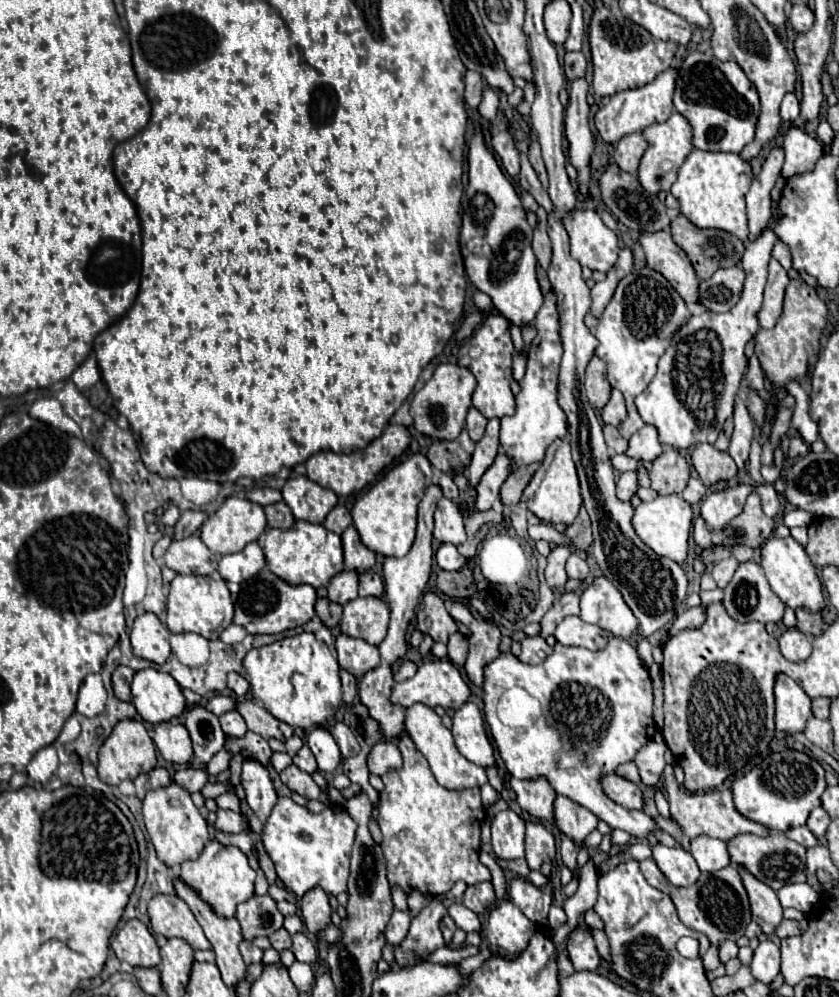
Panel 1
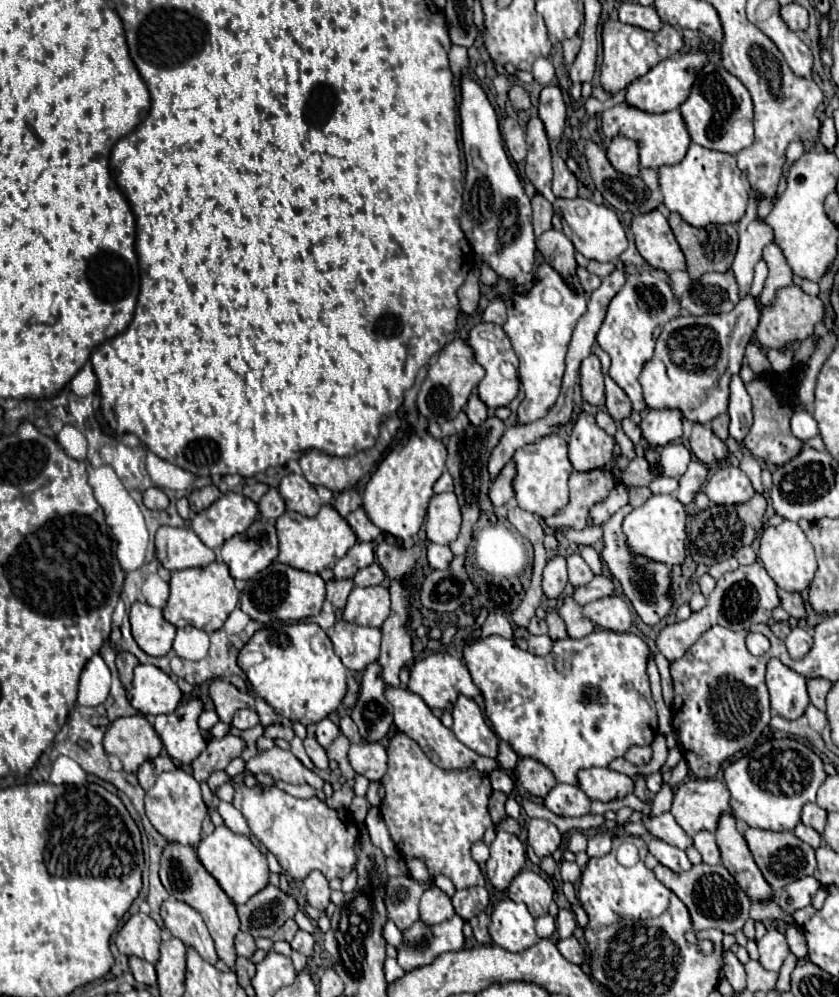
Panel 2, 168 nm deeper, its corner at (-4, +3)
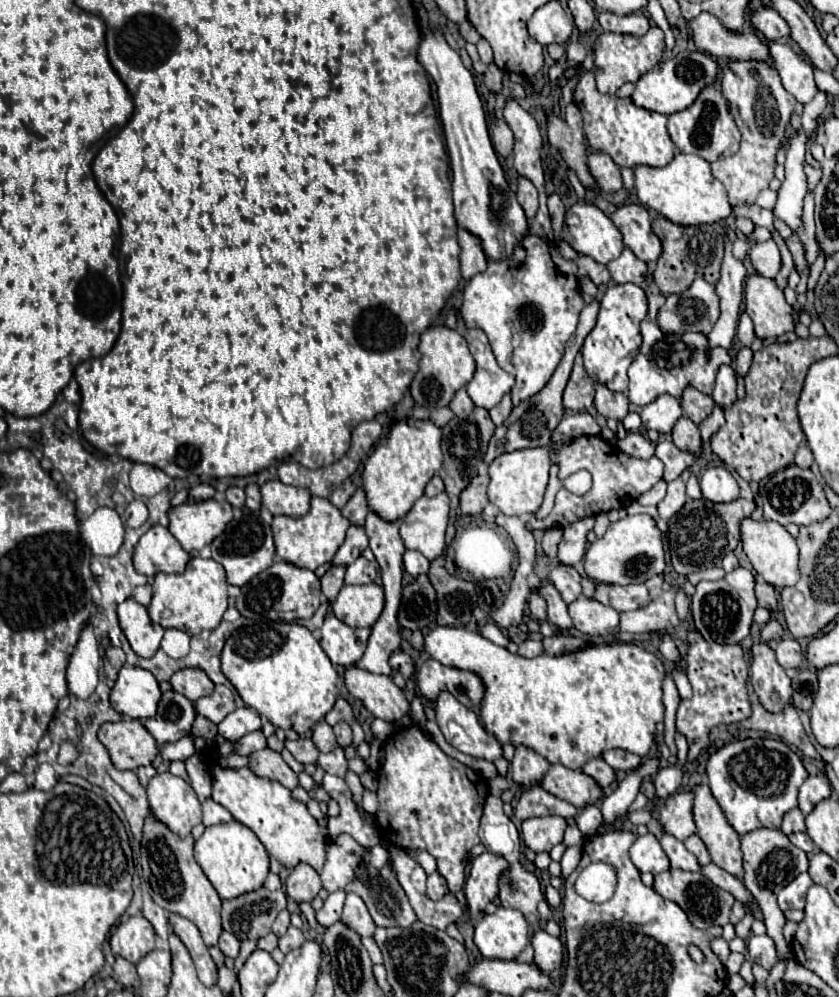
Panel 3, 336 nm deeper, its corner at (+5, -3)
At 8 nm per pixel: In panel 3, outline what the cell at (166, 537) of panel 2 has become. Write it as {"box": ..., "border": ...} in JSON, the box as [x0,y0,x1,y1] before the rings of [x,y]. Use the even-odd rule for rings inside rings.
{"box":[132,526,190,576],"border":[[[152,526],[134,546],[132,562],[138,574],[154,576],[158,572],[180,574],[190,560],[190,554],[164,526]]]}

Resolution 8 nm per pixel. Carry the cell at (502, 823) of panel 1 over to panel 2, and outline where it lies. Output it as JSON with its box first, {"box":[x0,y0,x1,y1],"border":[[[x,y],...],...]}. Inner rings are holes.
{"box":[485,830,525,890],"border":[[[499,830],[497,838],[489,848],[491,858],[485,864],[485,876],[495,888],[503,890],[511,884],[513,876],[519,874],[519,870],[525,866],[525,846],[515,834]]]}

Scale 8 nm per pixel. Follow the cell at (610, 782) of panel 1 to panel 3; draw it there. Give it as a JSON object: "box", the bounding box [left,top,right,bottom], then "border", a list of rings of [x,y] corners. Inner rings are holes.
{"box":[538,764,604,810],"border":[[[552,764],[548,774],[538,782],[540,788],[574,804],[582,810],[586,804],[594,804],[604,796],[604,790],[582,770],[570,770],[562,764]]]}

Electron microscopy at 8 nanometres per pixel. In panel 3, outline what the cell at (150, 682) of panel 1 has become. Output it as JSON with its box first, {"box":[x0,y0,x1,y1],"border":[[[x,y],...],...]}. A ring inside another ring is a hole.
{"box":[110,668,160,720],"border":[[[122,668],[110,690],[110,704],[116,712],[146,720],[156,714],[160,702],[160,686],[156,678],[144,668]]]}

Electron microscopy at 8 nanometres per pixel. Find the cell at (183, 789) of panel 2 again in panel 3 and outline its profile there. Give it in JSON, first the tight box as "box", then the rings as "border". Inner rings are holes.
{"box":[148,772,202,836],"border":[[[170,772],[156,774],[148,784],[148,800],[152,814],[178,836],[190,834],[200,824],[202,810],[192,786]]]}

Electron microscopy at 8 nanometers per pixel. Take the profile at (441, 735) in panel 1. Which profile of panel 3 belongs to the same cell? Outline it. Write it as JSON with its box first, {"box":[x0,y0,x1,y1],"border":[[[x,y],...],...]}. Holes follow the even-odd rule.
{"box":[344,666,410,722],"border":[[[348,666],[344,670],[344,684],[350,696],[358,698],[376,718],[392,722],[410,714],[408,700],[390,676],[372,674],[368,670]]]}

